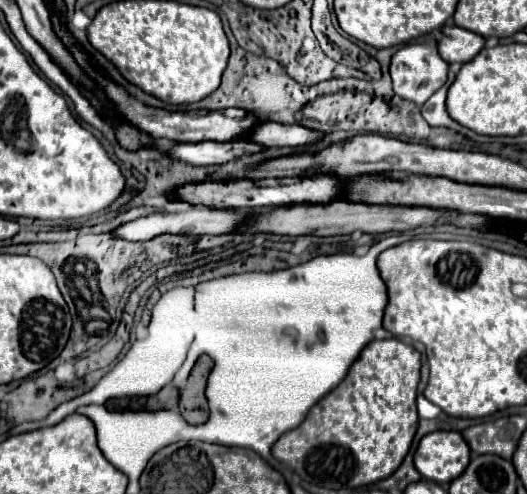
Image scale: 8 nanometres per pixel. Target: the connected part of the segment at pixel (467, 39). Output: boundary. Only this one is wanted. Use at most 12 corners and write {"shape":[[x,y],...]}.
{"shape":[[450,24],[438,52],[448,64],[470,62],[482,48],[480,34]]}

